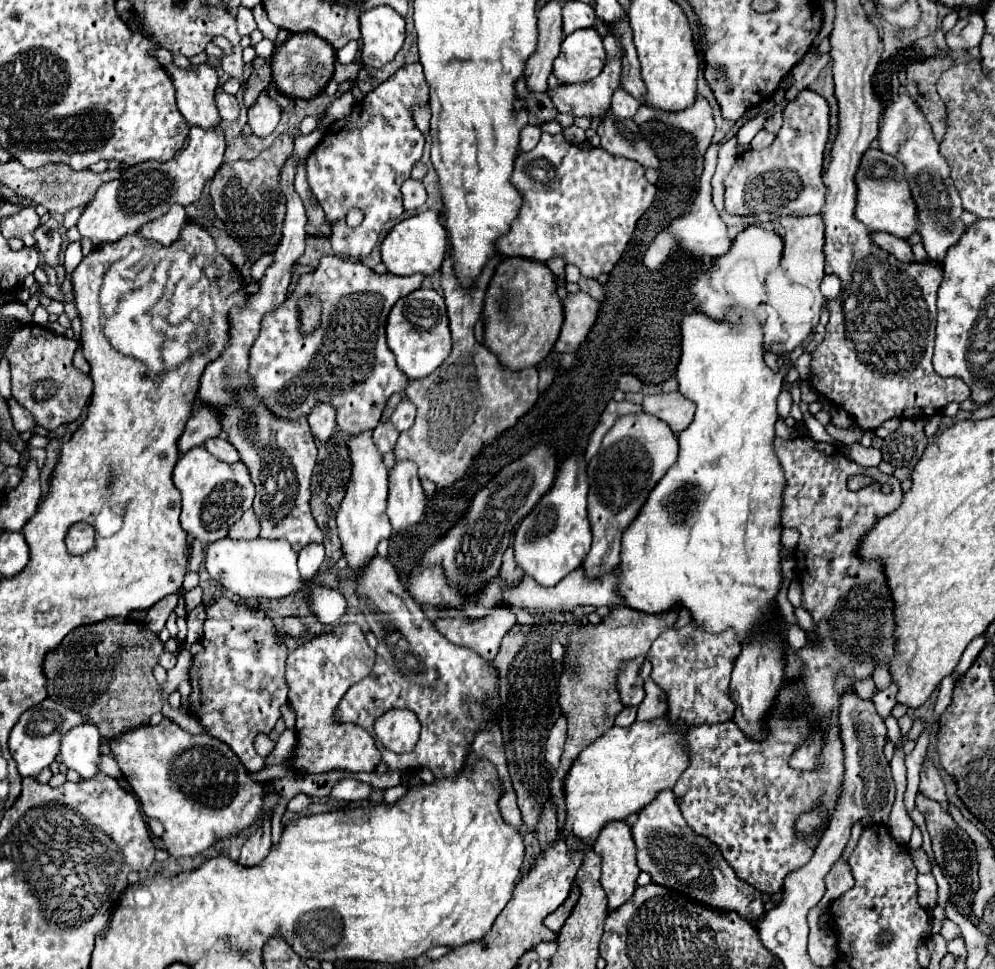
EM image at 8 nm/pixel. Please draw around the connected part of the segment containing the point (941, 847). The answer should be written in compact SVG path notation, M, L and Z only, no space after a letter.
M917 794L915 798L915 806L917 810L925 816L927 822L927 832L933 840L933 852L935 852L935 860L943 870L943 876L949 880L951 884L951 904L965 916L971 916L971 908L973 908L973 900L975 900L975 892L979 890L979 874L977 874L977 848L973 844L973 840L955 824L955 820L933 800L925 798L923 794Z

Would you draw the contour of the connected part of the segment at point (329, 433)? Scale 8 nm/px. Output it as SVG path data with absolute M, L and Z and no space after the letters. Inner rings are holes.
M321 402L321 404L315 404L307 416L309 420L309 426L311 426L311 432L315 438L319 438L321 442L327 442L333 438L333 432L335 432L335 410L331 404L327 402Z

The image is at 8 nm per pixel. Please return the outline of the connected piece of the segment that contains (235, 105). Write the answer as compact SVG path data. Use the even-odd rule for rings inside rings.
M221 86L215 90L215 106L221 120L237 120L239 116L239 100L233 94L227 94Z

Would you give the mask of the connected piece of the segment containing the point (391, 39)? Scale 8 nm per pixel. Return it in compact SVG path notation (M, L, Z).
M377 6L361 12L361 60L369 68L381 68L395 58L405 40L405 18L393 8Z

